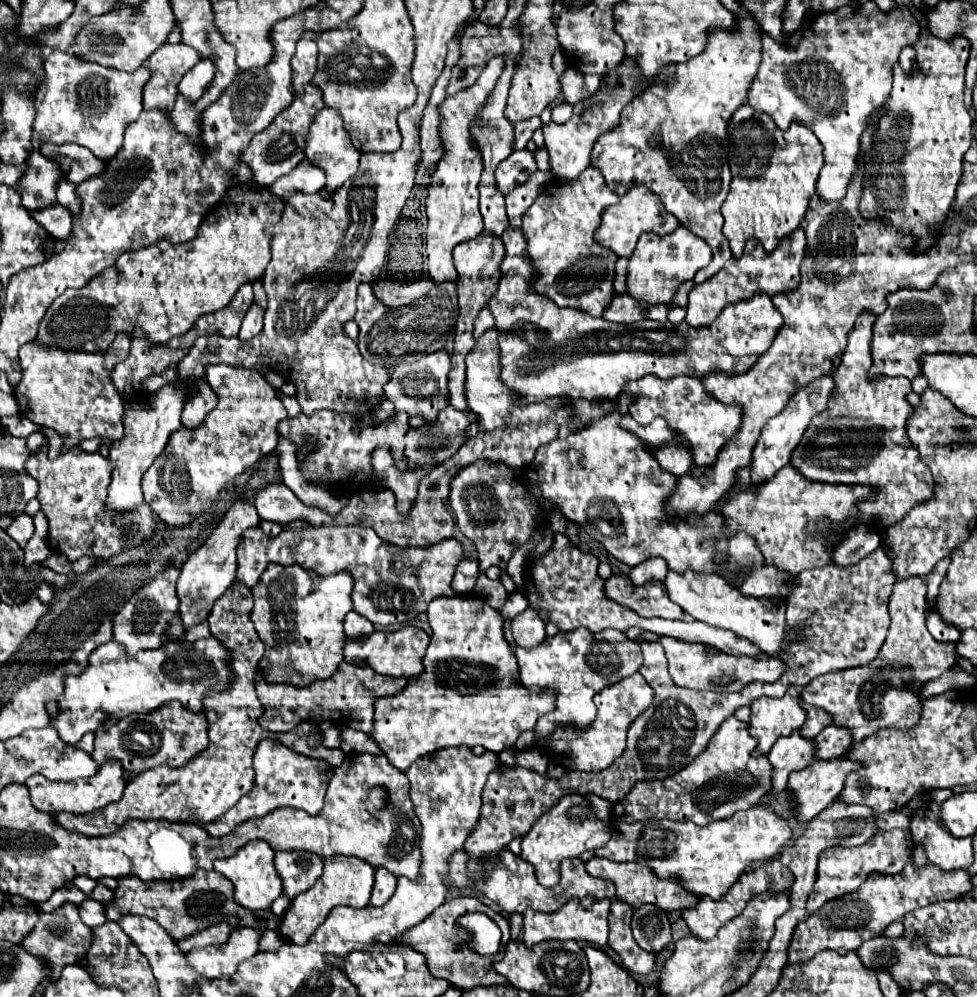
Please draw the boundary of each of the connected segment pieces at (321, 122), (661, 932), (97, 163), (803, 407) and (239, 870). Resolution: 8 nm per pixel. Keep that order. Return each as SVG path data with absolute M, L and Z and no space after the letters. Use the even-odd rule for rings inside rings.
M323 108L317 114L315 122L311 124L311 134L309 134L309 142L307 142L305 154L307 154L307 160L313 166L317 166L317 168L321 168L325 172L325 176L327 176L325 192L331 194L331 196L343 186L345 180L355 178L357 168L359 168L359 158L361 158L361 152L347 138L347 132L343 130L339 114L335 114L335 110L327 110L327 108Z
M641 906L633 914L633 938L649 952L661 952L671 942L669 918L657 906Z
M43 144L41 152L55 158L57 162L63 162L63 166L71 166L71 170L67 172L67 180L73 182L75 186L93 178L93 176L101 176L107 168L107 162L103 162L101 158L95 158L95 154L91 154L91 150L79 146L79 144L63 144L63 146L55 146L55 144Z
M825 374L817 380L813 380L811 384L797 388L795 394L789 398L787 406L783 408L783 412L777 418L771 418L771 422L767 422L763 426L763 432L759 436L759 442L755 444L753 460L751 460L753 482L771 480L777 474L777 470L781 470L785 464L789 464L791 450L795 450L795 446L801 442L803 432L809 426L809 422L813 420L813 416L821 414L827 408L829 400L831 400L831 394L833 394L833 388L835 388L835 380L833 380L831 374Z
M251 840L241 846L233 856L215 860L213 866L219 874L229 878L235 886L235 900L249 910L265 910L271 908L273 900L283 894L283 880L275 870L275 850L265 840Z

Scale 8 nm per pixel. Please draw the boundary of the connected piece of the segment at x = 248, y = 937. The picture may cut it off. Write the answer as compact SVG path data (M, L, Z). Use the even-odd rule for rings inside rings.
M239 928L231 932L225 944L191 950L185 954L185 958L189 966L193 966L195 972L199 972L205 978L213 980L219 976L231 976L237 972L239 962L251 958L257 952L259 934L259 930Z

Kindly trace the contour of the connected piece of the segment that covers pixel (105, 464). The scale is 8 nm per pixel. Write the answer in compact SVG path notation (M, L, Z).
M33 434L27 438L27 444L31 448L31 454L27 458L27 472L39 482L39 494L37 500L41 502L41 510L49 520L49 546L53 550L59 548L71 562L75 562L81 556L95 556L95 558L111 558L117 554L123 554L125 550L131 550L135 546L147 544L149 538L159 530L161 518L143 502L133 512L113 512L105 508L107 500L107 488L113 474L113 462L107 456L101 456L99 452L87 454L87 452L73 452L75 448L59 454L55 460L47 458L47 448L43 448L43 440L47 440L43 434Z

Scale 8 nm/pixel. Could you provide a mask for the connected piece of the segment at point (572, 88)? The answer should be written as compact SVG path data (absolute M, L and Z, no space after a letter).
M575 68L567 70L565 76L561 78L561 86L563 86L563 94L565 94L565 102L579 102L583 96L587 96L589 92L583 88L583 74L579 74Z

